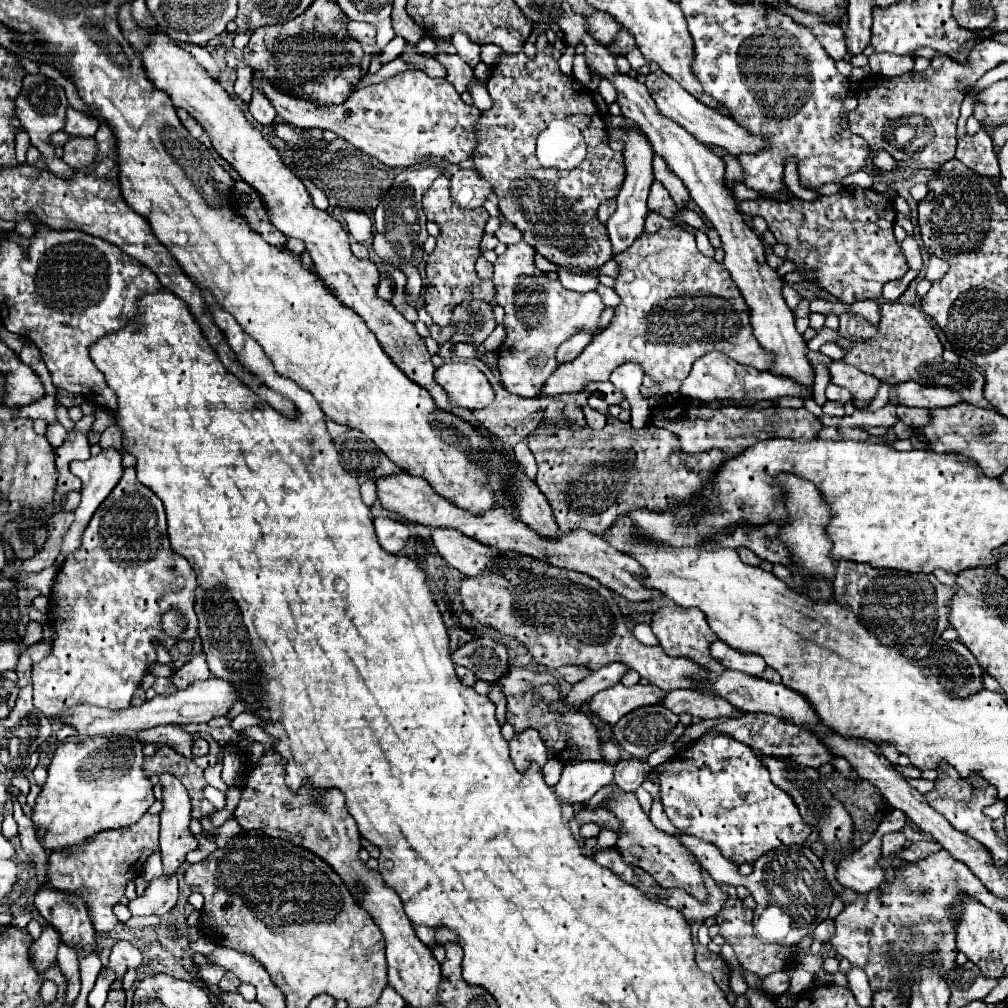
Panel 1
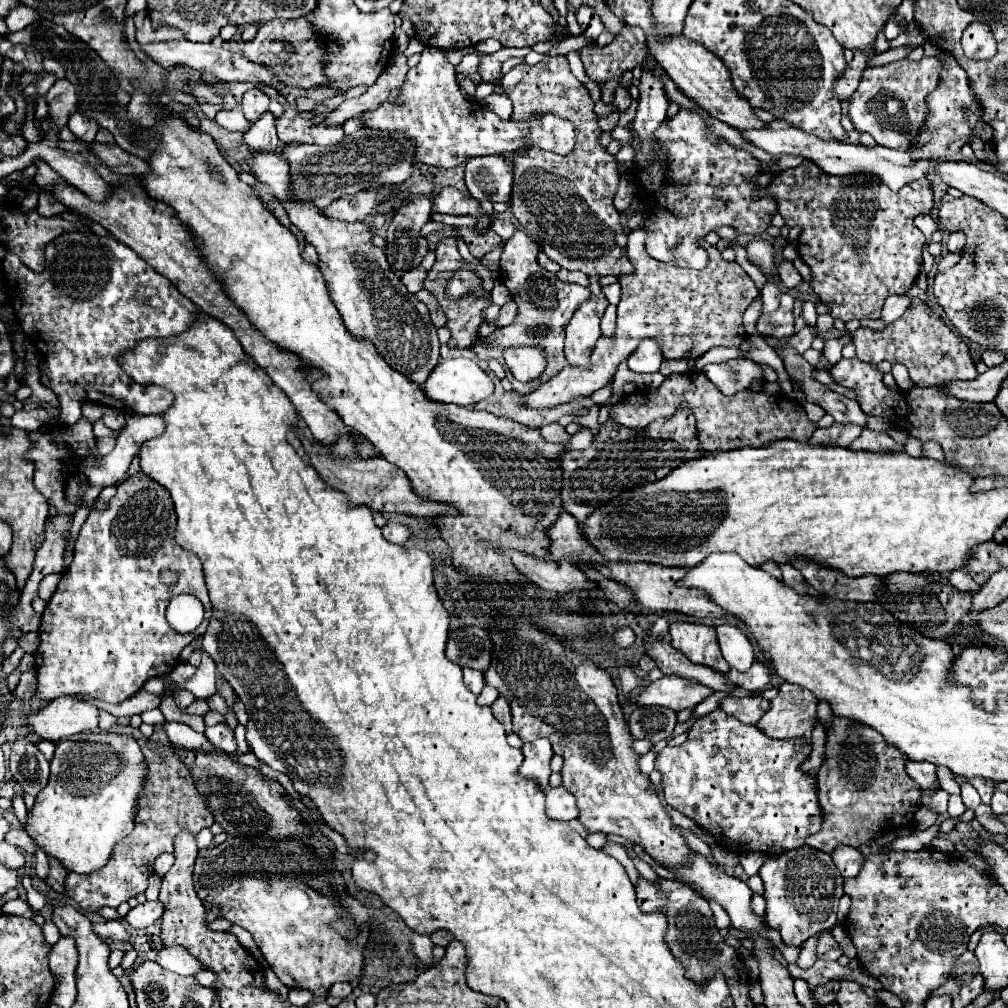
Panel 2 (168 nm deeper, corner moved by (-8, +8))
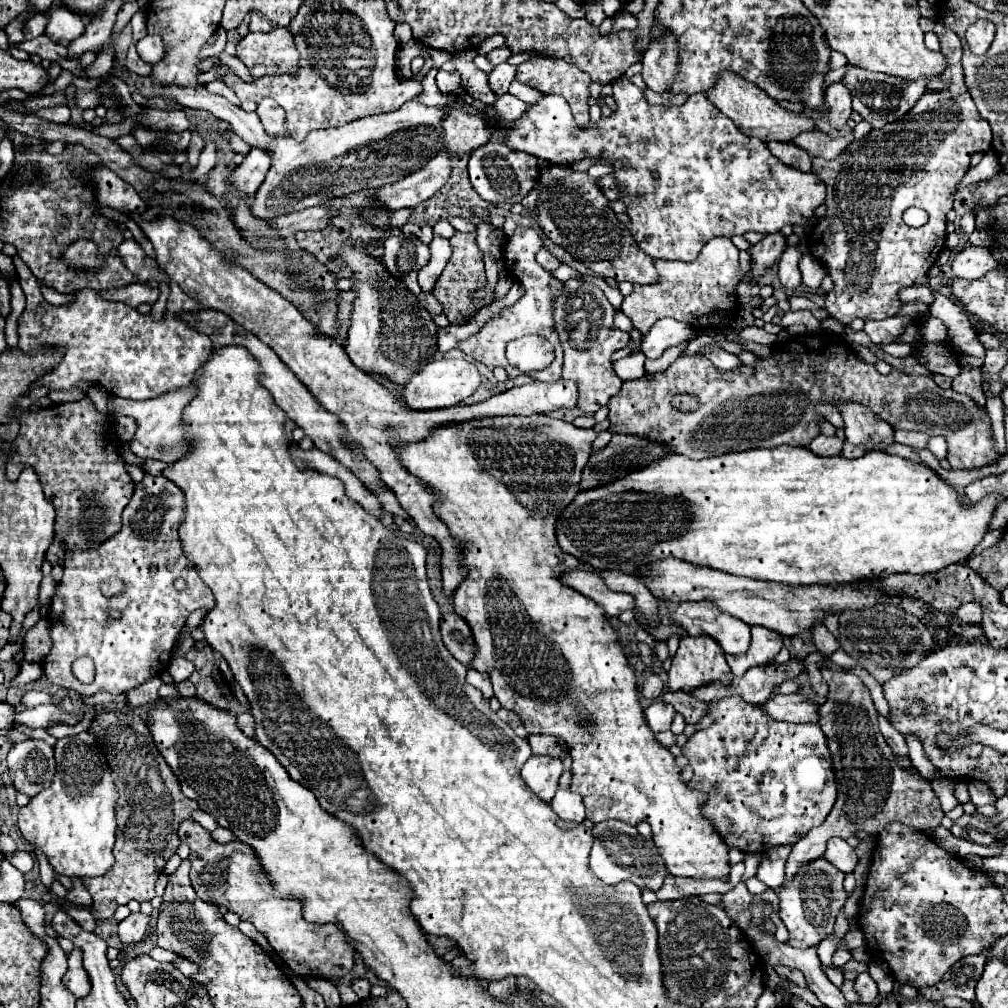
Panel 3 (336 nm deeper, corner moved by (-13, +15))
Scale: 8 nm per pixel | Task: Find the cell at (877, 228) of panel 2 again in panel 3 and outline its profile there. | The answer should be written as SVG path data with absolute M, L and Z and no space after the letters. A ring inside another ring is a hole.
M934 19L934 33L940 39L942 55L948 59L948 69L944 73L948 89L940 93L924 93L906 117L884 125L882 129L872 129L864 139L854 139L846 147L846 153L838 155L834 161L826 161L822 157L812 159L812 173L816 173L828 187L828 213L810 231L808 247L834 281L834 289L826 295L826 311L844 325L854 319L880 321L898 315L904 305L898 291L910 287L918 277L924 277L946 245L946 215L952 209L952 189L968 171L972 153L988 151L992 143L990 125L976 111L976 105L964 85L960 65L962 45L958 35L946 29L938 19ZM908 207L922 207L930 215L930 221L918 229L908 227L902 221L902 213Z

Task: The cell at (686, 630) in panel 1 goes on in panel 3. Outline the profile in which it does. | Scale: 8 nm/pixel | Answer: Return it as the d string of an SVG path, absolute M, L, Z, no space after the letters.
M682 637L680 639L680 647L676 657L672 659L672 667L668 671L668 691L684 691L690 693L690 689L698 689L702 685L710 685L714 681L722 681L722 683L732 683L734 675L726 663L726 657L720 649L720 645L710 639L710 637Z

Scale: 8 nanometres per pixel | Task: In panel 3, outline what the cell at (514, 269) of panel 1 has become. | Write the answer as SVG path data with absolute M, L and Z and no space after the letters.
M518 227L514 231L512 237L508 237L506 247L504 247L504 267L508 271L508 275L522 283L526 287L526 293L512 305L506 307L498 317L490 319L478 333L470 335L466 341L460 341L456 345L456 349L460 349L464 355L484 363L486 367L494 369L494 367L504 367L508 377L517 377L522 372L516 368L510 367L505 355L506 343L524 335L542 335L546 337L552 345L556 345L556 359L552 361L552 365L540 373L534 373L532 377L536 377L538 381L558 381L560 373L562 373L562 347L560 347L560 339L558 333L554 331L554 321L552 321L552 303L554 299L562 293L562 281L554 279L544 267L540 267L536 263L536 253L542 249L542 239L540 235L530 229L530 227Z

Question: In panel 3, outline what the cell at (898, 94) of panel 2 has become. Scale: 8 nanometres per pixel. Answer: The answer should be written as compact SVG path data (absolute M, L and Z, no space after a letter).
M860 67L846 69L842 83L850 89L852 109L856 113L860 113L860 117L876 129L904 117L914 107L914 103L922 97L922 93L926 91L926 81L904 81L904 79L898 79L892 75L874 73L874 71L866 71Z

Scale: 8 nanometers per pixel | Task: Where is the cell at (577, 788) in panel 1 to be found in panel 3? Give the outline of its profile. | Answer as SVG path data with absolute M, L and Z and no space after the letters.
M558 789L558 793L554 795L550 807L558 815L558 821L560 821L558 825L562 829L570 829L572 825L580 825L586 819L584 803L582 803L582 797L578 793Z

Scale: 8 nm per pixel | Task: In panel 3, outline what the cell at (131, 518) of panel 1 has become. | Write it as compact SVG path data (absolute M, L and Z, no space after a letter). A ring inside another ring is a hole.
M144 475L144 481L136 485L136 491L132 495L132 501L122 513L122 531L116 533L112 539L102 543L94 551L80 551L74 549L64 559L64 579L56 587L56 595L50 609L50 623L52 623L52 651L44 659L44 675L50 683L76 689L82 695L96 695L100 691L106 691L110 695L128 693L130 689L142 685L144 681L160 675L168 669L172 649L176 645L176 637L184 627L184 621L188 615L196 609L212 609L214 607L214 595L212 591L202 583L198 577L194 563L182 553L182 543L178 537L178 527L182 525L184 517L184 495L182 491L170 483L166 477L152 477ZM118 575L126 581L126 593L120 597L104 597L100 593L100 583L110 577ZM184 579L186 589L176 591L174 581ZM118 609L122 613L120 619L110 619L108 611ZM88 655L92 657L96 665L96 677L90 685L80 683L72 675L72 663Z

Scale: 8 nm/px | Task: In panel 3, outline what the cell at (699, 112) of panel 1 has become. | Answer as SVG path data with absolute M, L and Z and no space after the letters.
M810 131L810 133L798 135L794 139L794 145L806 149L812 157L834 159L848 147L848 141L842 137L836 137L836 135L826 135L822 131Z

